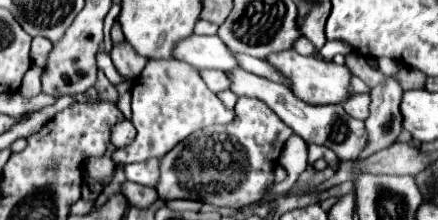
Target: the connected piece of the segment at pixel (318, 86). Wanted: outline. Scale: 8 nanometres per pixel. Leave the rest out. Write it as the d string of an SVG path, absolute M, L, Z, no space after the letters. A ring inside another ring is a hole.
M294 50L272 54L268 58L268 62L292 80L292 92L306 104L342 104L354 94L354 90L352 90L352 76L354 74L348 66L340 66L334 62L326 64L324 60L318 60L312 56L302 56Z

